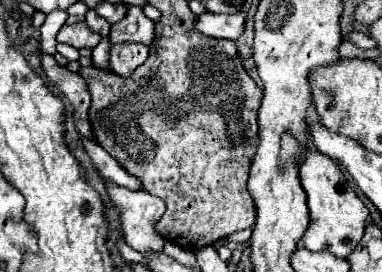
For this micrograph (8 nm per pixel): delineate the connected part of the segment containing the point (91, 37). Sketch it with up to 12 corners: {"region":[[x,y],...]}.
{"region":[[85,21],[63,25],[57,41],[93,49],[101,35]]}

